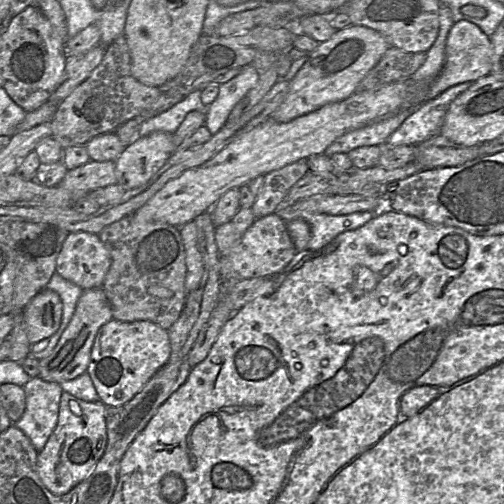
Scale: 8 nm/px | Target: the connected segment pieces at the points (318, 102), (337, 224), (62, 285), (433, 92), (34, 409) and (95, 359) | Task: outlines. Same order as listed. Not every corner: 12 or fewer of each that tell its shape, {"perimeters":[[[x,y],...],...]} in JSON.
{"perimeters":[[[351,24],[319,43],[270,118],[348,98],[389,47]],[[283,204],[274,213],[285,222],[305,220],[308,250],[317,251],[339,234],[363,226],[377,212],[310,213]],[[56,272],[46,288],[63,302],[60,327],[51,336],[53,351],[74,315],[83,289]],[[466,20],[451,27],[427,100],[491,72],[492,43]],[[60,383],[24,386],[26,409],[12,423],[40,452],[58,423]],[[112,319],[87,373],[107,407],[128,402],[168,362],[168,332]]]}

